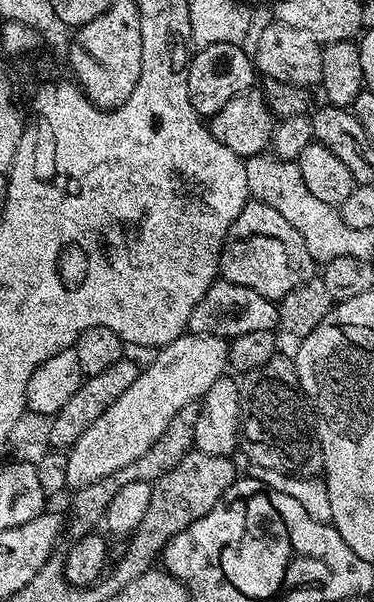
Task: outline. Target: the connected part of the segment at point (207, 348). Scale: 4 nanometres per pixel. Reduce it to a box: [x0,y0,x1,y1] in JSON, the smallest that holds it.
[65,332,229,491]

